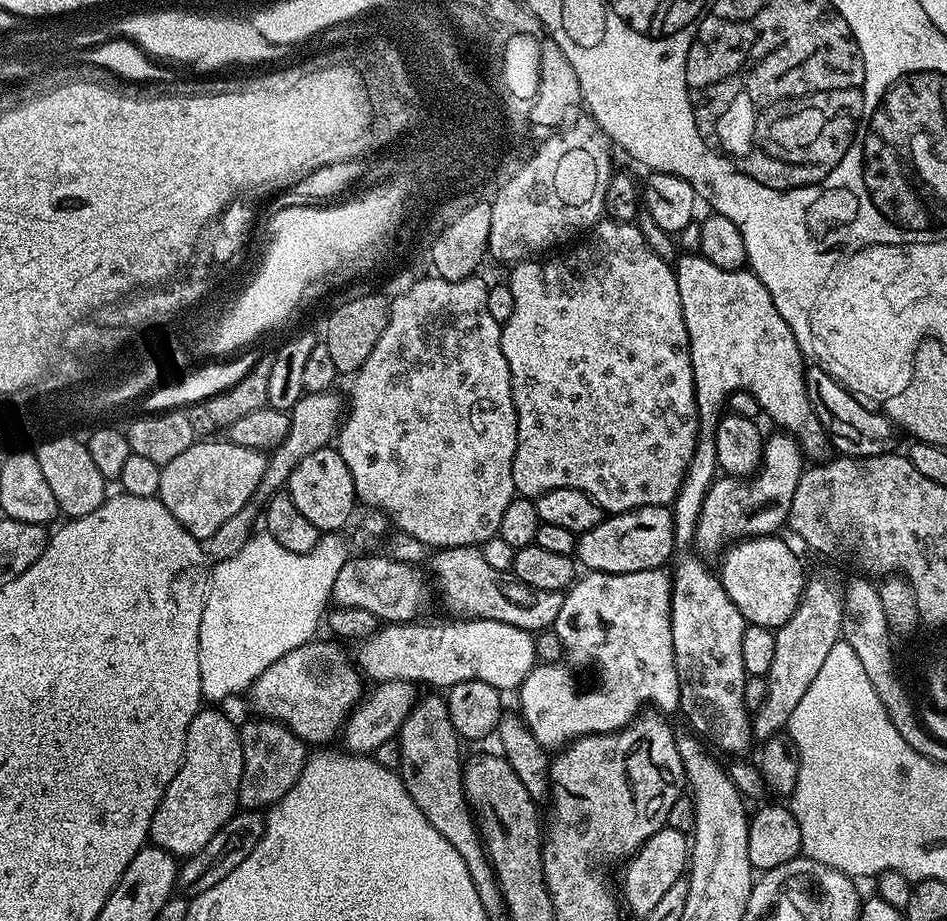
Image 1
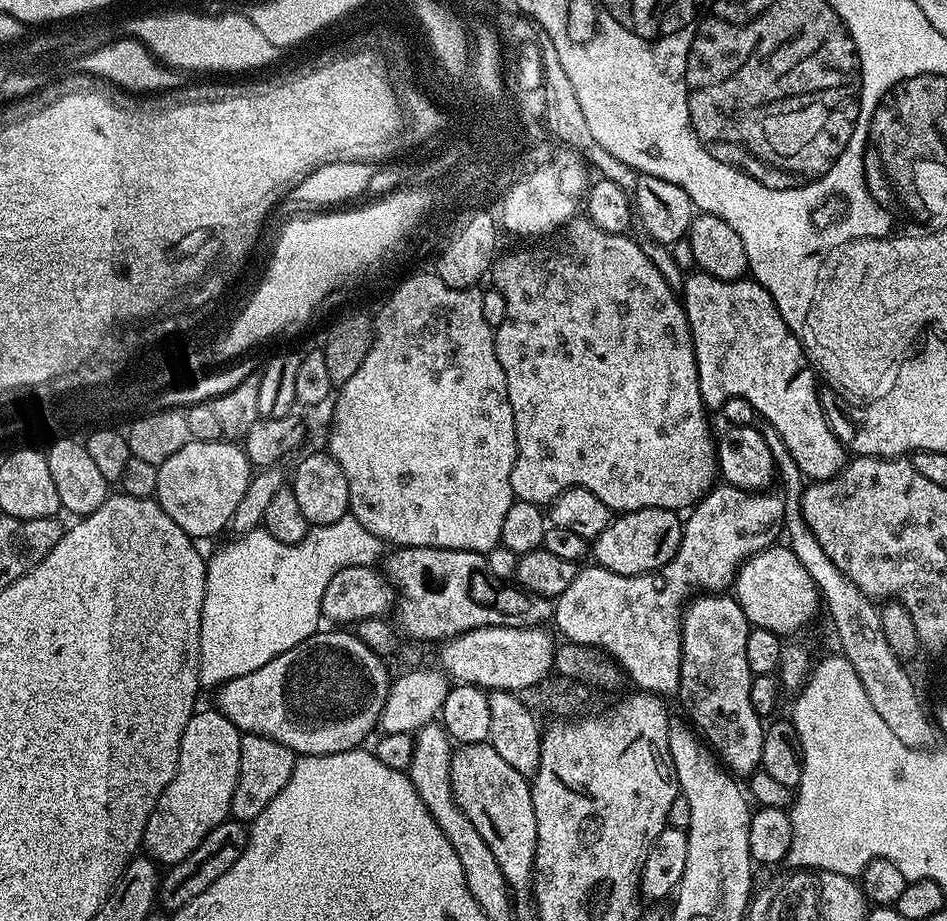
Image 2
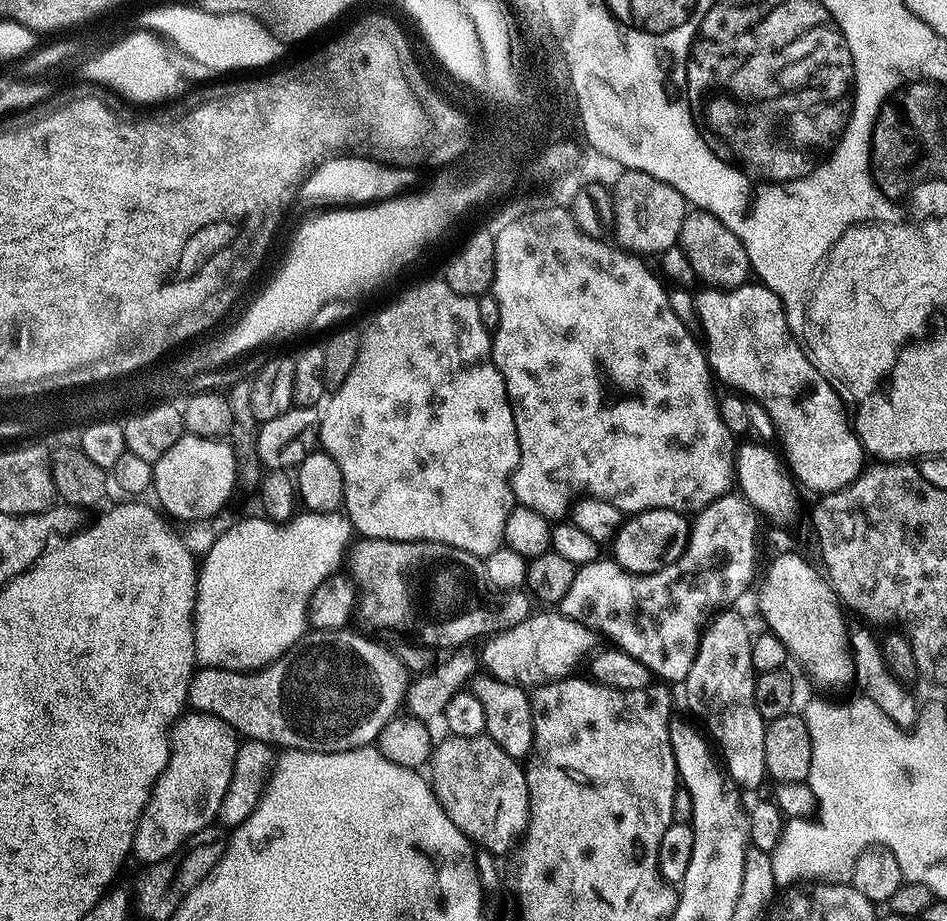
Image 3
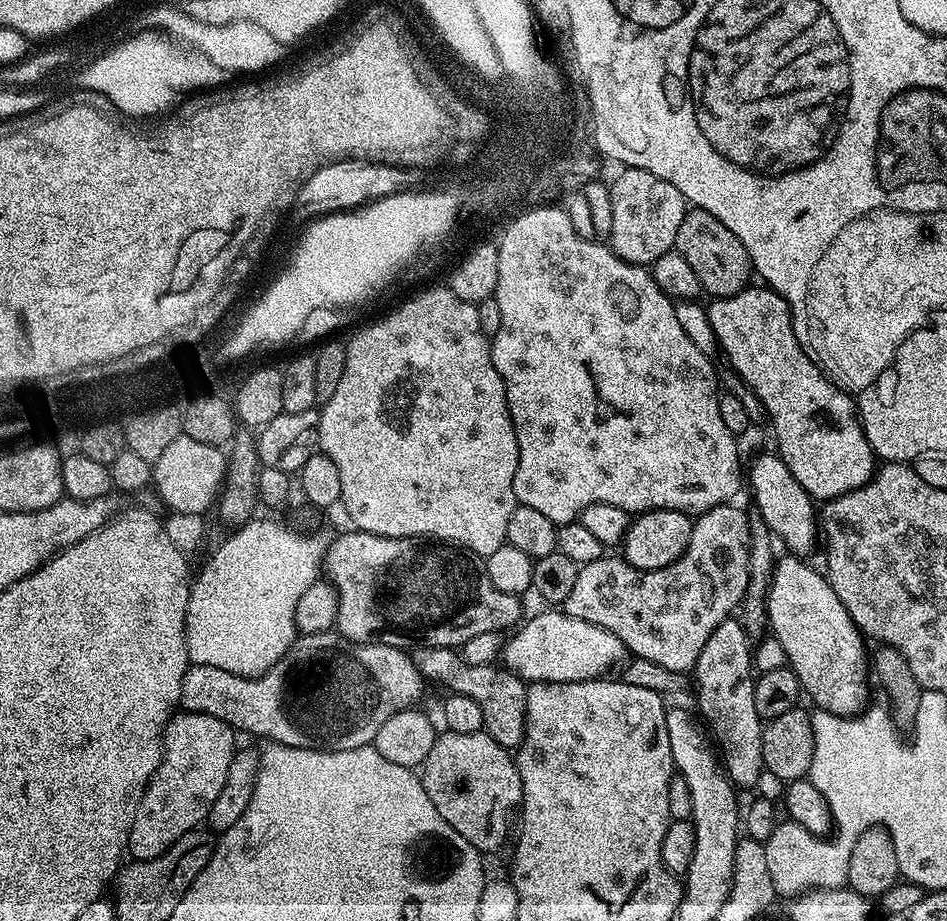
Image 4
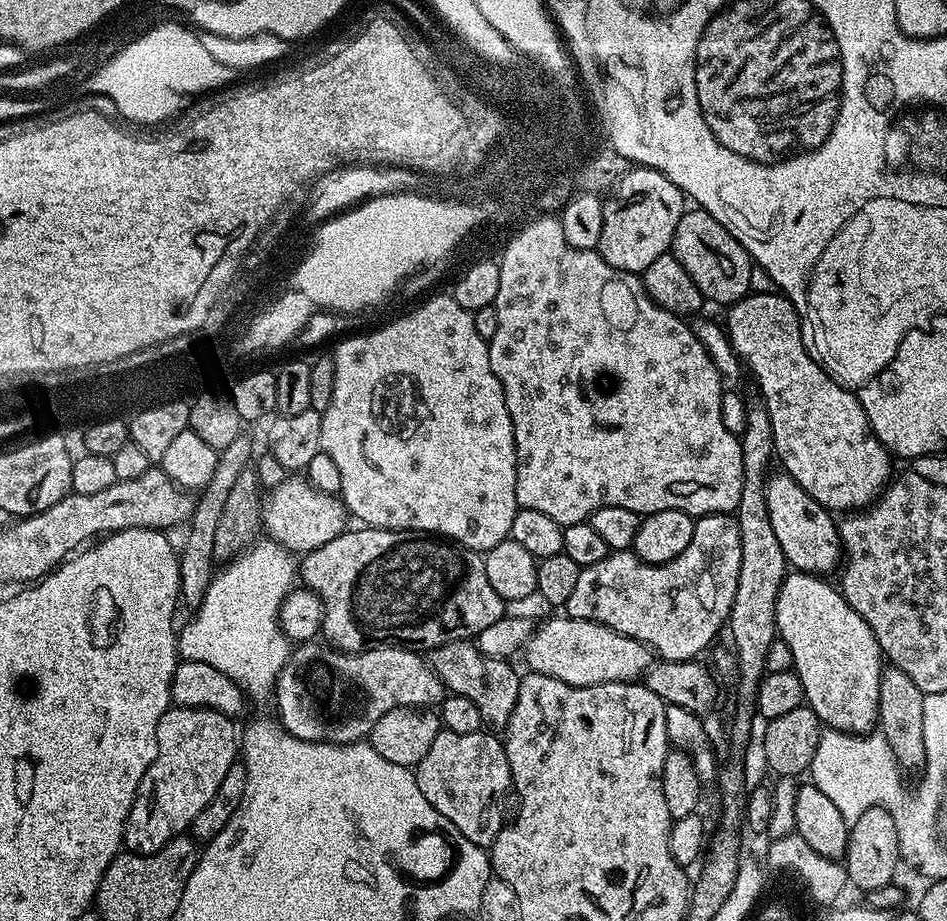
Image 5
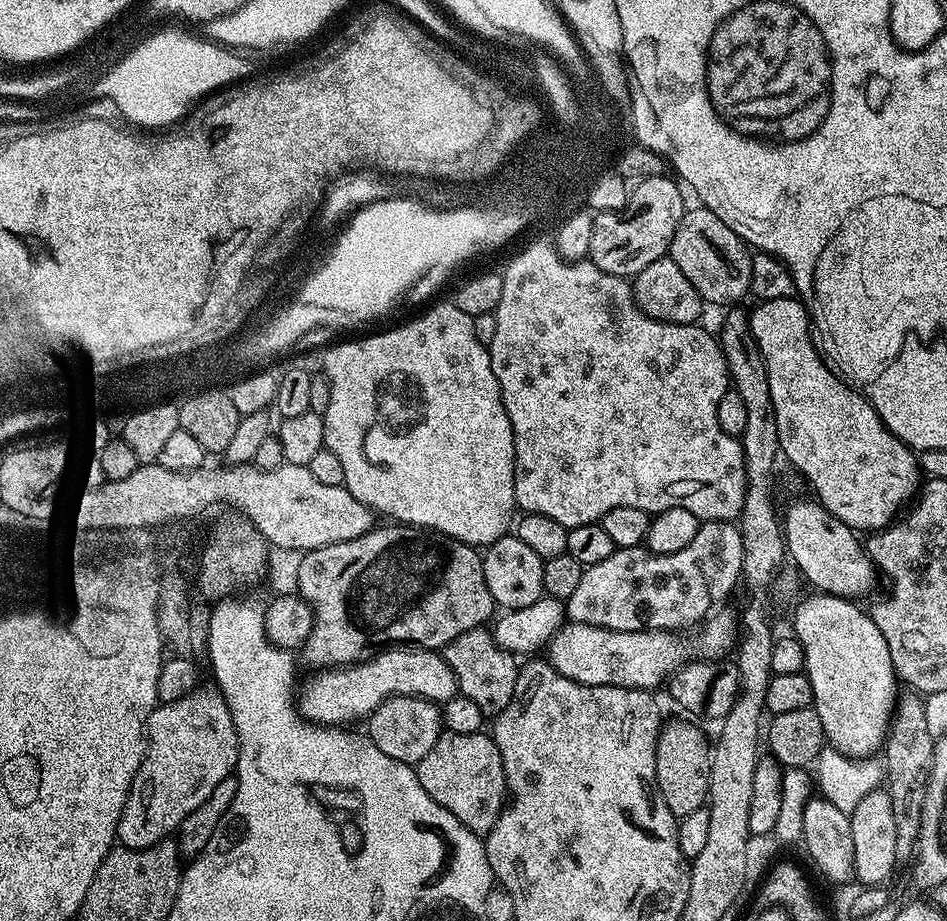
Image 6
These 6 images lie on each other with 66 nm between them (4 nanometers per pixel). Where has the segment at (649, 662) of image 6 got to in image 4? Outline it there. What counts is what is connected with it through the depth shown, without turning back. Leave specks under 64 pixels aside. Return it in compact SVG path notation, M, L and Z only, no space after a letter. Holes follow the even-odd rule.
M544 610L523 621L503 641L503 667L525 682L574 682L594 680L605 675L611 664L625 659L624 643L610 630L594 626L582 618L574 618L560 610ZM528 620L528 621L527 621ZM624 656L624 657L623 657ZM621 659L621 660L620 660ZM620 660L620 661L619 661Z

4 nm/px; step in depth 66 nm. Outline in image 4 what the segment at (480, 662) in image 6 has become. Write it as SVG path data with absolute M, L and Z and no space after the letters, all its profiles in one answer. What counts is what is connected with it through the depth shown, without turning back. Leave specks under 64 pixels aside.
M416 646L413 649L410 652L412 661L425 681L437 680L440 684L449 684L452 687L449 689L453 693L474 698L474 702L478 702L478 707L482 710L483 731L503 748L519 749L520 743L524 741L526 694L528 693L525 681L503 666L495 668L496 664L492 662L482 665L466 664L461 659L461 653L455 648Z

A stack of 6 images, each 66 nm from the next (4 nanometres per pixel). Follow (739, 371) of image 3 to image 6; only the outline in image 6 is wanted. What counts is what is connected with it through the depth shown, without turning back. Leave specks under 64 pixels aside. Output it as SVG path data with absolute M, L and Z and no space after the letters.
M774 298L760 300L756 305L756 309L751 309L748 325L770 378L770 398L774 402L774 414L778 418L778 442L783 459L788 459L804 475L805 482L816 491L814 496L818 503L830 510L834 518L846 522L848 528L871 534L888 527L922 487L917 453L894 438L890 430L886 430L867 395L860 393L859 396L851 383L845 382L825 364L810 331L808 309L799 299Z

